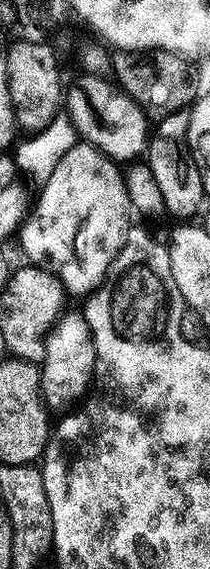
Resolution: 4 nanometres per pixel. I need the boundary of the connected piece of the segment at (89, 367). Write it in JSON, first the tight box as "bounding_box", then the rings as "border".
{"bounding_box":[41,312,95,412],"border":[[[67,312],[51,327],[46,339],[47,347],[41,363],[41,397],[48,411],[63,412],[74,407],[92,385],[95,373],[95,349],[91,329],[87,327],[82,313]]]}

